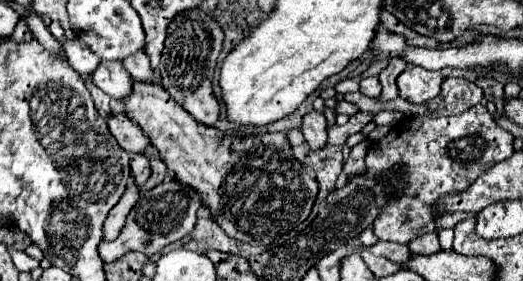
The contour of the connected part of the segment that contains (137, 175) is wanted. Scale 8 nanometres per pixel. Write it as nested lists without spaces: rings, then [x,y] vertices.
[[[141,154],[133,156],[133,158],[131,158],[131,174],[133,174],[135,182],[137,182],[139,186],[143,186],[143,184],[147,182],[147,178],[151,176],[149,158],[147,158],[147,156],[141,156]]]

